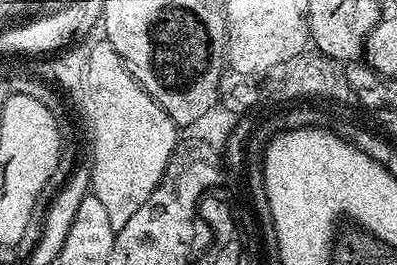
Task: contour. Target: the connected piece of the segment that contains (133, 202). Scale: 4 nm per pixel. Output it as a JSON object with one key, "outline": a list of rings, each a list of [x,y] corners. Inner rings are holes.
{"outline":[[[107,40],[96,41],[94,49],[86,55],[83,62],[82,100],[86,104],[86,116],[94,128],[94,172],[90,193],[98,196],[110,220],[110,228],[117,231],[130,221],[130,216],[134,216],[134,212],[138,212],[142,204],[146,204],[150,192],[158,188],[178,141],[178,127],[174,120],[170,120],[170,116],[166,116],[166,112],[162,112],[160,105],[137,84],[118,52],[114,52],[114,44]]]}

